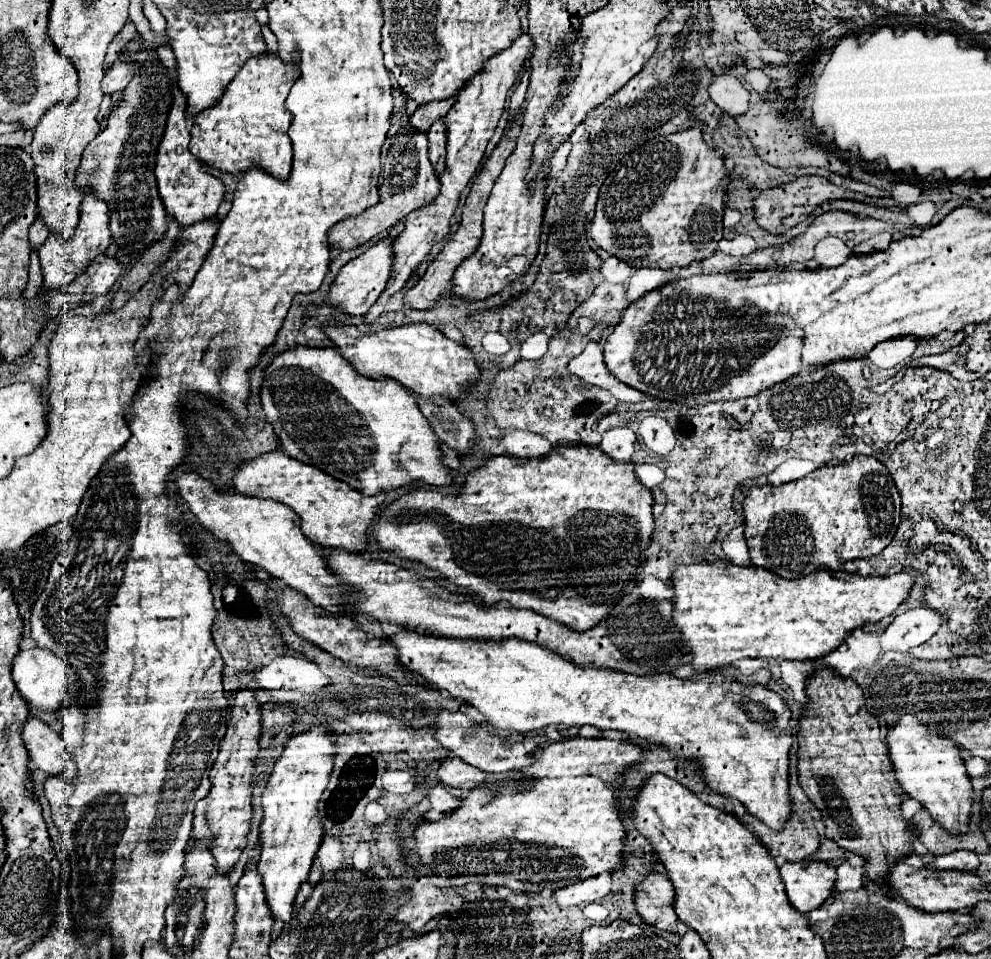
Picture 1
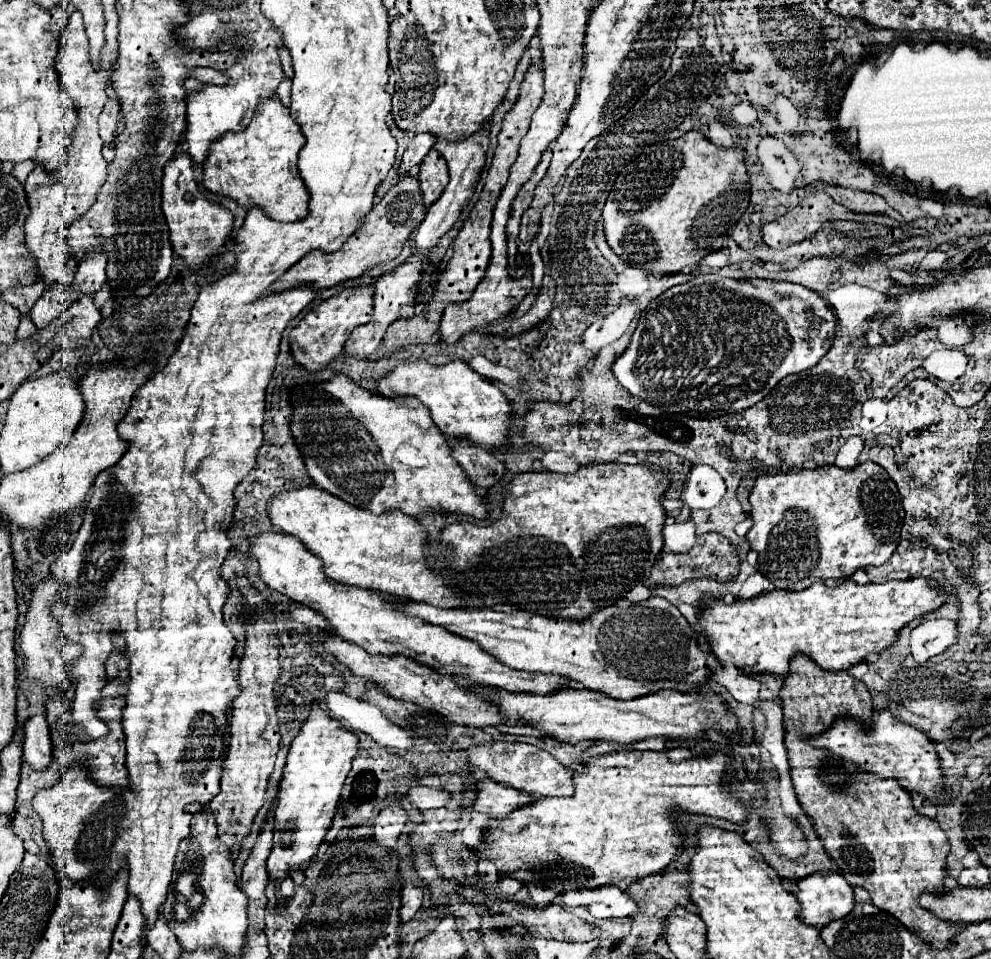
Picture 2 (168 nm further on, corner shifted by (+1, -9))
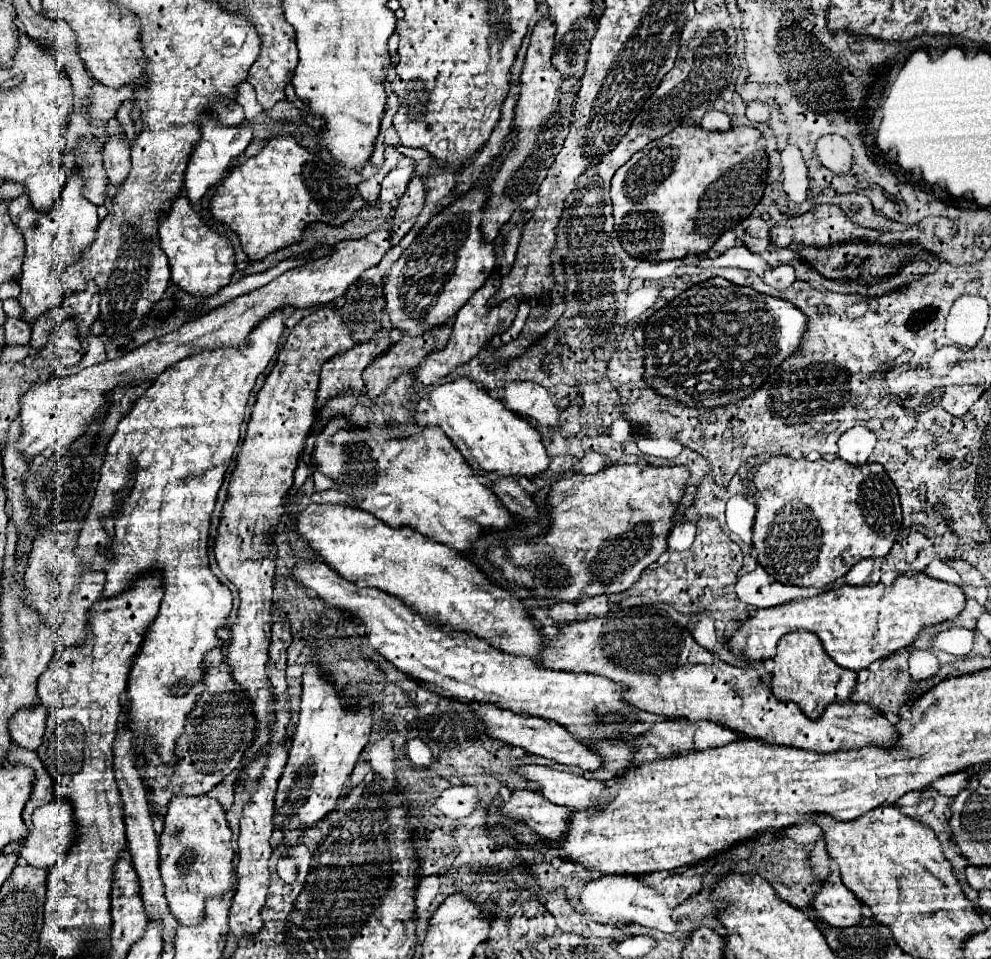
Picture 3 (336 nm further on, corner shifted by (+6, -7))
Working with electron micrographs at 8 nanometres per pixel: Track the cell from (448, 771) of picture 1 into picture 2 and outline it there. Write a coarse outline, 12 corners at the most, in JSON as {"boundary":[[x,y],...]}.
{"boundary":[[475,784],[473,810],[503,818],[533,796],[495,784]]}

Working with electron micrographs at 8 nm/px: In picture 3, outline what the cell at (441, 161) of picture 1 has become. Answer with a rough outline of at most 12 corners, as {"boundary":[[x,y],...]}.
{"boundary":[[412,178],[390,220],[396,246],[424,208],[424,178]]}

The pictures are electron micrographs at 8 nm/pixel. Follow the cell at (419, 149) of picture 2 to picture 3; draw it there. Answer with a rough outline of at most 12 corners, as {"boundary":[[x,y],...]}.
{"boundary":[[394,168],[382,182],[378,204],[398,202],[414,168]]}

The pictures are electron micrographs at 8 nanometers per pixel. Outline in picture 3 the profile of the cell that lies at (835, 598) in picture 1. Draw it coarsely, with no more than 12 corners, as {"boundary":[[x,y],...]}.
{"boundary":[[924,572],[758,610],[728,646],[774,656],[782,634],[814,632],[860,672],[966,606]]}

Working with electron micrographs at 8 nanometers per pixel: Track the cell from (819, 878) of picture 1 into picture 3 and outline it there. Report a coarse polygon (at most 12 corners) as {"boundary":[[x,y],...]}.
{"boundary":[[828,876],[812,906],[834,928],[856,926],[862,902]]}

